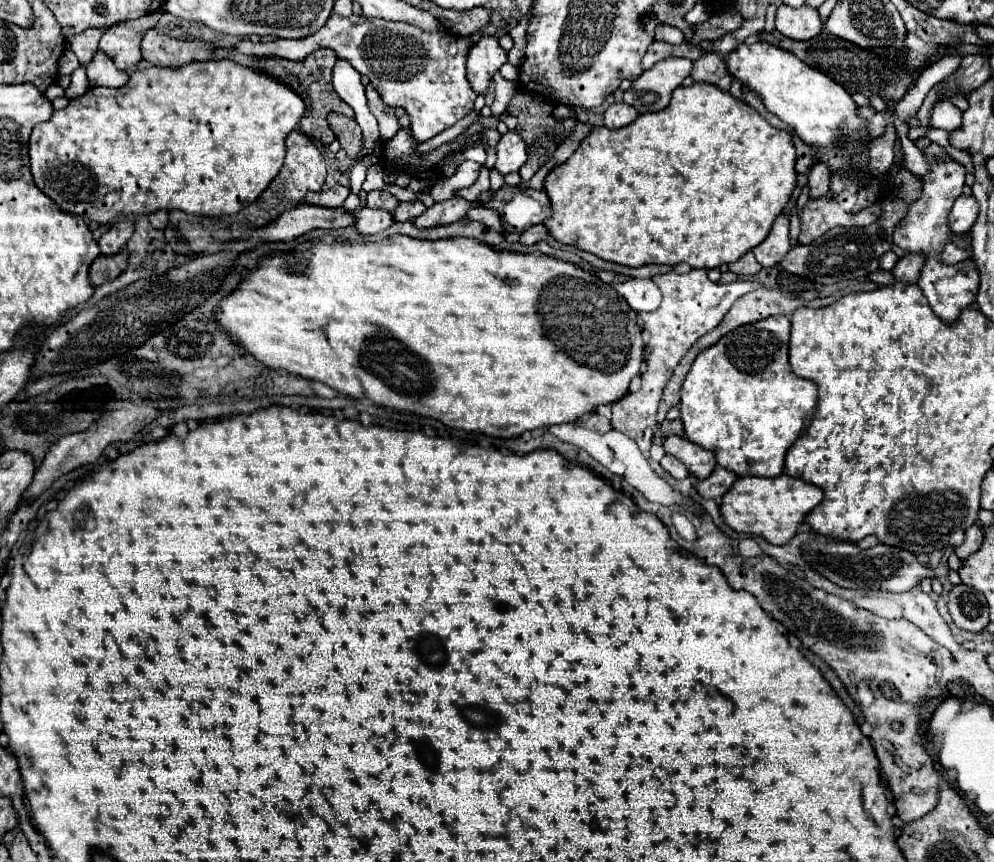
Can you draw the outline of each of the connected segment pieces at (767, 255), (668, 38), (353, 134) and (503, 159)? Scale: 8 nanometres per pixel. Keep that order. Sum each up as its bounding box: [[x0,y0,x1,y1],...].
[[752,215,790,269],[656,23,684,45],[328,113,362,159],[494,131,528,175]]

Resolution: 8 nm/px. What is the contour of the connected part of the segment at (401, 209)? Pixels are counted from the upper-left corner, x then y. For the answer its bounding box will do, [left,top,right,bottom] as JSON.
[394,199,426,221]

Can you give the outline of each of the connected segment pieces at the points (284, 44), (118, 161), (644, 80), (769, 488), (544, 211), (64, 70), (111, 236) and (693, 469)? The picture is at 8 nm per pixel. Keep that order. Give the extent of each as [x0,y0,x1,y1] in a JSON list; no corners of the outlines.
[[232,13,476,141],[30,59,304,225],[624,57,690,113],[720,473,824,545],[480,185,552,233],[58,49,78,75],[98,219,134,255],[664,437,716,479]]

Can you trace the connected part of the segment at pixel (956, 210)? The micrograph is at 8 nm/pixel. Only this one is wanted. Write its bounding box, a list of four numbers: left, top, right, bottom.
[950,195,978,235]

